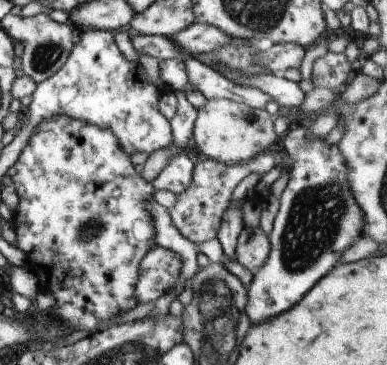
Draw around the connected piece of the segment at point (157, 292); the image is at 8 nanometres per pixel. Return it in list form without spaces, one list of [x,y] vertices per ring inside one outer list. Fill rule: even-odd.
[[[155,245],[139,265],[139,282],[135,286],[135,298],[139,304],[155,302],[173,288],[179,280],[183,262],[179,254],[165,247]]]

